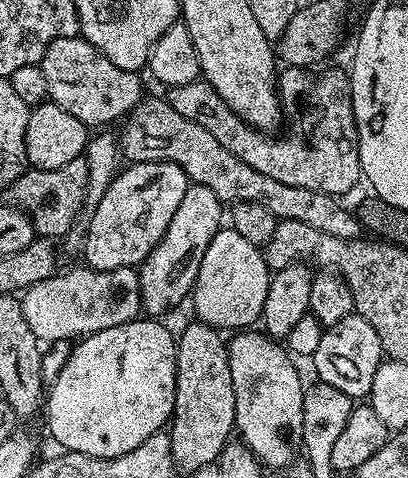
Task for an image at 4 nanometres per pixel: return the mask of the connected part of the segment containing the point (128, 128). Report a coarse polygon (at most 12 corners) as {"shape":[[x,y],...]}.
{"shape":[[165,97],[121,126],[127,163],[175,162],[223,204],[259,202],[337,238],[362,223],[335,195],[248,168]]}

